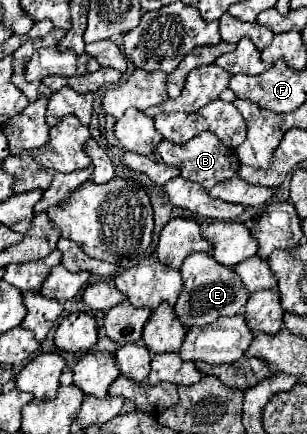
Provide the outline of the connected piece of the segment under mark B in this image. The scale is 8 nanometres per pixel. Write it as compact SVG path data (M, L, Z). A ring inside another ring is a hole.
M201 132L199 136L191 138L187 144L179 146L179 144L169 144L167 140L163 140L155 152L153 152L153 158L157 162L163 162L163 164L169 164L173 168L179 168L181 170L181 176L185 180L191 180L191 182L197 182L201 184L205 190L211 190L219 180L229 180L233 176L237 176L237 170L239 170L239 160L235 156L235 150L227 148L225 144L221 144L219 138L215 138L211 132Z

